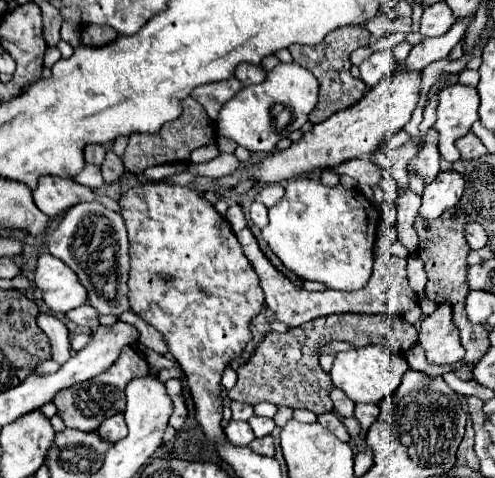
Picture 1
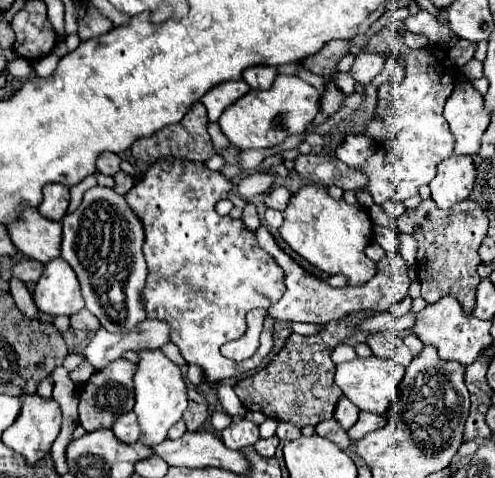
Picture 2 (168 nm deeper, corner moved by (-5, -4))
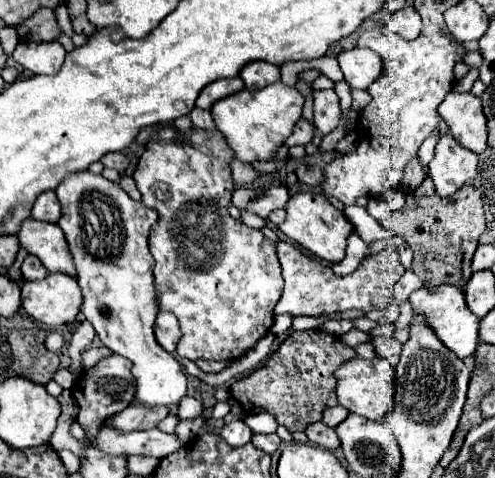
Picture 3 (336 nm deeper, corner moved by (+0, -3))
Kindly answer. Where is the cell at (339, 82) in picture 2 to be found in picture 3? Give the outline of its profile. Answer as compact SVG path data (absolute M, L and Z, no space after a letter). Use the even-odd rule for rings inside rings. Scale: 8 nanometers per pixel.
M334 89L314 91L314 121L316 129L322 135L328 135L334 127L340 125L340 97Z

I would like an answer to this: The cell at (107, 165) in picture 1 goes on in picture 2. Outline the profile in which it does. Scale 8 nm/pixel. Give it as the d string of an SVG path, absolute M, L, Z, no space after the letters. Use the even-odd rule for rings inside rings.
M119 172L113 176L115 178L115 192L119 194L127 194L131 188L133 188L133 178L125 172Z

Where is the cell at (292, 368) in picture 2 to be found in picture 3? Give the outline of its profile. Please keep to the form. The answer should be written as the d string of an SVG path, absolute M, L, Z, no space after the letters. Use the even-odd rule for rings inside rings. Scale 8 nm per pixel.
M292 331L288 339L278 347L276 353L268 359L268 363L256 371L252 371L248 377L238 379L230 385L230 395L242 405L246 415L254 413L270 413L276 417L278 425L284 425L288 431L304 431L310 423L322 421L324 407L338 405L336 401L336 379L334 371L345 361L356 356L353 348L345 345L336 335L328 335L324 331Z

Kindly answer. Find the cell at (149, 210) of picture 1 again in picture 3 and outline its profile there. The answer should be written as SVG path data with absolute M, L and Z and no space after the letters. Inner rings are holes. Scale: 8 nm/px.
M162 129L162 133L158 133L158 137L154 137L154 141L150 141L150 145L146 147L146 151L142 153L136 171L134 171L134 181L136 187L142 195L142 203L150 209L154 209L158 213L158 221L152 225L150 229L150 237L148 237L148 245L150 245L150 253L156 261L154 265L154 291L156 291L156 301L158 307L162 311L170 311L176 315L178 323L180 323L180 331L182 331L182 339L178 341L178 355L186 357L186 359L208 359L208 361L236 361L242 355L246 355L272 327L274 323L274 307L282 295L282 287L284 287L284 279L282 279L282 269L280 269L280 261L276 257L276 249L274 243L262 235L262 231L258 229L250 229L246 227L242 221L236 221L234 217L230 217L228 213L228 203L230 203L230 195L234 191L234 183L232 183L232 175L230 175L230 161L232 161L232 149L226 145L226 139L222 139L220 131L210 133L210 131L202 131L202 129L192 129L190 135L180 135L174 129ZM184 143L190 143L192 149L182 149Z

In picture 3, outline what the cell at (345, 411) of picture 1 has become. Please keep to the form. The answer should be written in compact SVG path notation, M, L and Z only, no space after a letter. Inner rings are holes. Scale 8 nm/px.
M336 405L336 407L330 407L324 411L324 423L330 425L330 427L338 427L344 419L348 417L348 411L342 407L342 405Z

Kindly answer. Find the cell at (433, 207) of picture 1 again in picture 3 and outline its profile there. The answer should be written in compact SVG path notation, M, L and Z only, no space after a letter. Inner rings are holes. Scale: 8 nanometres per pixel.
M448 133L436 145L436 155L430 161L430 179L440 197L454 195L462 185L470 185L476 177L478 155L460 147Z

